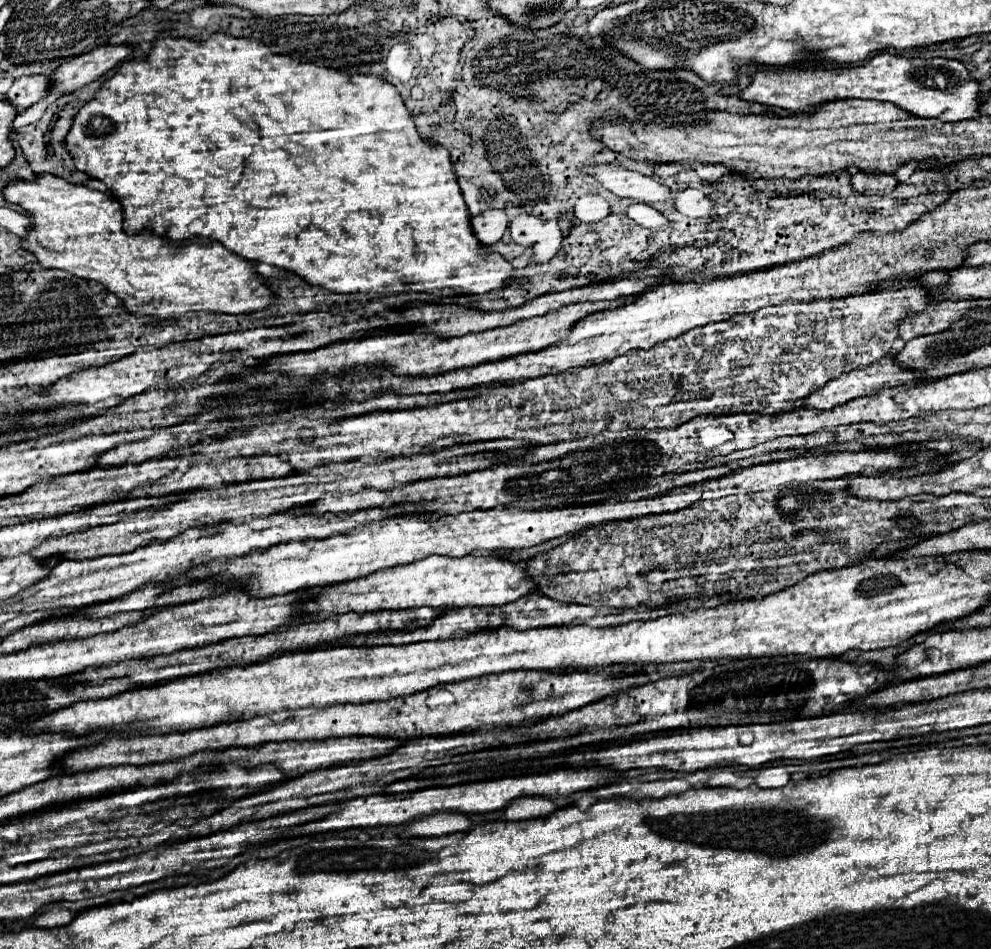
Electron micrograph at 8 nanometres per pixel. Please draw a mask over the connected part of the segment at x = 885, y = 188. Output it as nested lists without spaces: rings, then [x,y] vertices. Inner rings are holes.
[[[858,171],[852,175],[852,187],[864,195],[886,195],[898,185],[894,175]]]

